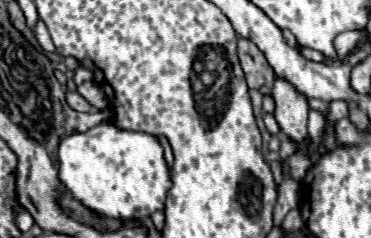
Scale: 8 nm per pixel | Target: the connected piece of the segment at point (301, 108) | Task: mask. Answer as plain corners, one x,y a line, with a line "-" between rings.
286,80
274,82
272,96
276,102
274,118
280,126
280,132
286,138
292,138
292,142
304,142
304,138
308,136
308,100
302,94
298,94
296,88

